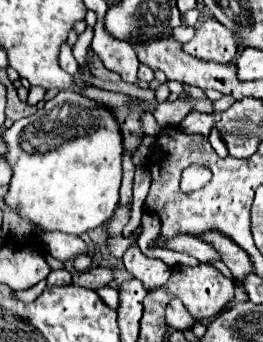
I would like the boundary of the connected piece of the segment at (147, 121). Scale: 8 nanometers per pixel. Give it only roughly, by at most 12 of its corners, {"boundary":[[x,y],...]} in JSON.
{"boundary":[[142,113],[146,135],[158,135],[160,127],[152,113]]}

